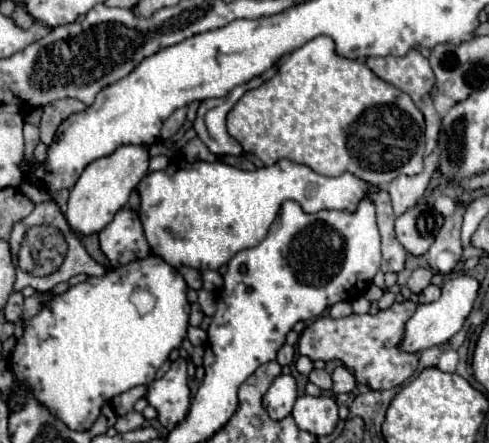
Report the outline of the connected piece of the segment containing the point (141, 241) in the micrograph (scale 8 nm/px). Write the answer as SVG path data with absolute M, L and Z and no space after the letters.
M131 207L119 209L115 219L99 233L99 247L107 255L111 267L121 267L151 255L139 215Z

